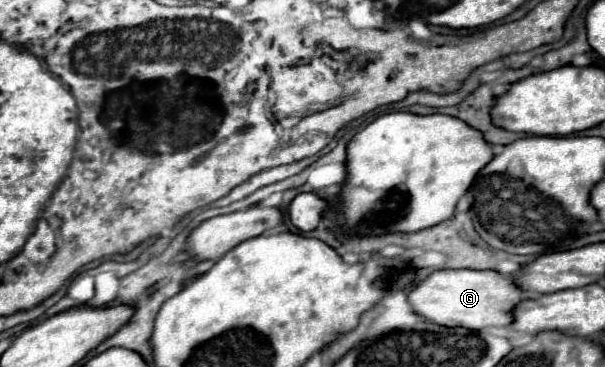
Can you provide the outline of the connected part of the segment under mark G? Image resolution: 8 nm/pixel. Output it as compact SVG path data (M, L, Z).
M440 269L430 273L426 279L416 283L408 293L408 303L420 317L444 325L444 327L466 327L466 329L484 329L484 327L506 327L506 309L520 301L526 293L518 293L510 285L510 277L498 275L496 271L472 271L472 269Z

